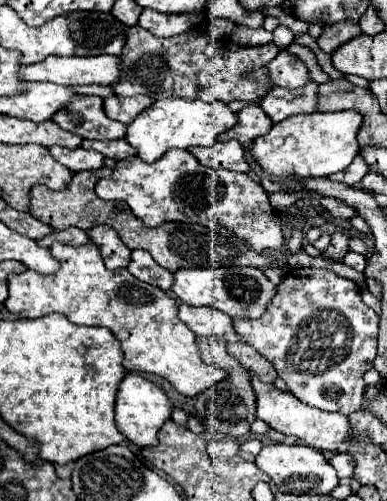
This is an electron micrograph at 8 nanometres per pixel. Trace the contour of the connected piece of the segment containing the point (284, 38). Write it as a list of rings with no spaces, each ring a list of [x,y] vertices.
[[[280,24],[272,34],[274,34],[274,44],[276,44],[278,48],[286,48],[288,44],[294,42],[294,34],[292,34],[286,26],[282,26],[282,24]]]

